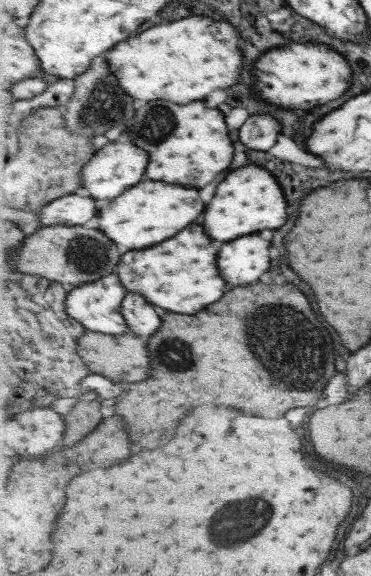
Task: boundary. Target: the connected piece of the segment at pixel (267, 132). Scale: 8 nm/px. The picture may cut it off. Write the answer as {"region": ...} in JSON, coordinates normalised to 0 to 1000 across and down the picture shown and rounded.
{"region":[[[679,201],[647,226],[652,247],[685,260],[733,260],[744,240],[760,233],[760,215],[739,201]]]}

